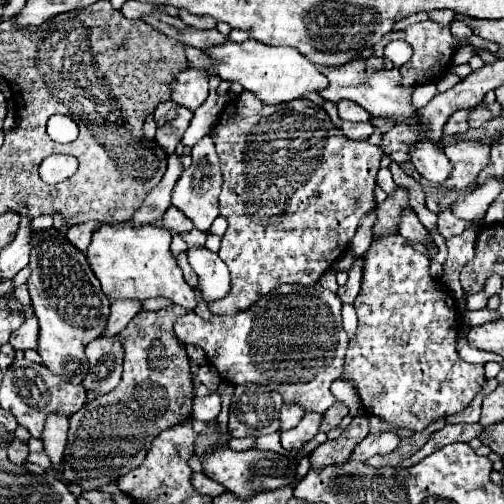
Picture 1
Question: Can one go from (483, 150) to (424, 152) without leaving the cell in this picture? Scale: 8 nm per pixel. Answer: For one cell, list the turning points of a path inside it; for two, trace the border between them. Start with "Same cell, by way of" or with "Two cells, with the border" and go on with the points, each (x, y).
Two cells, with the border (439, 188), (440, 184), (443, 184), (452, 175), (452, 163), (450, 162), (450, 159), (447, 159), (443, 147)

